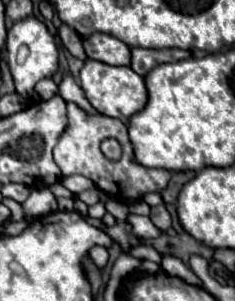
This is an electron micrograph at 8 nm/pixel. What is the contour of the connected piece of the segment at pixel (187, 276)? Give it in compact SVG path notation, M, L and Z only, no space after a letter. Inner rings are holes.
M168 253L168 255L162 255L162 265L160 265L168 275L174 275L174 277L180 277L184 281L188 281L190 285L202 285L200 279L194 275L194 271L190 267L186 267L186 263L182 259L178 259L176 255Z

